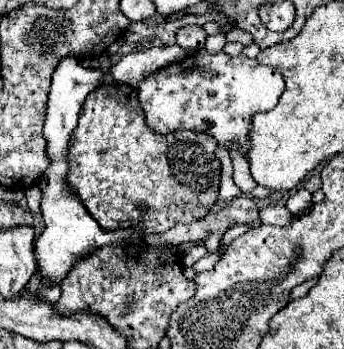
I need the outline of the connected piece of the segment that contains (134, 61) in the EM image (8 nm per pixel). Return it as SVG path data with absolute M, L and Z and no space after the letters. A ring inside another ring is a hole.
M159 46L159 48L149 48L141 52L133 52L123 56L117 66L111 68L111 74L117 82L137 86L143 78L147 78L151 72L157 72L159 68L179 62L189 54L189 50L181 46Z

